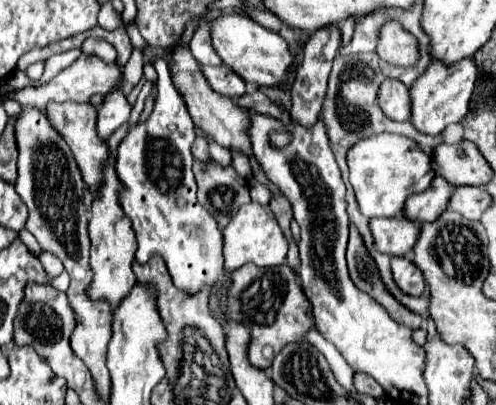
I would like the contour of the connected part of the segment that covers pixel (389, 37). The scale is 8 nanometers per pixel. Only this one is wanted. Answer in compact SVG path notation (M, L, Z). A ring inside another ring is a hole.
M387 21L379 33L377 55L391 65L413 65L419 55L417 39L399 21Z

